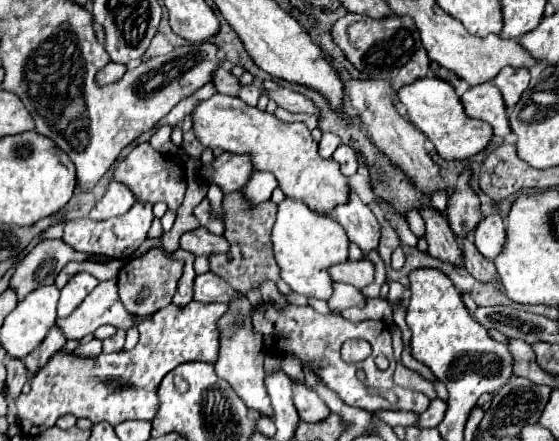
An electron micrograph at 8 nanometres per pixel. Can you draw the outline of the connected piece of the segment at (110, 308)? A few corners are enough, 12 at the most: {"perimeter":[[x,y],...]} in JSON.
{"perimeter":[[116,278],[100,282],[70,316],[56,320],[66,340],[104,324],[136,326]]}

